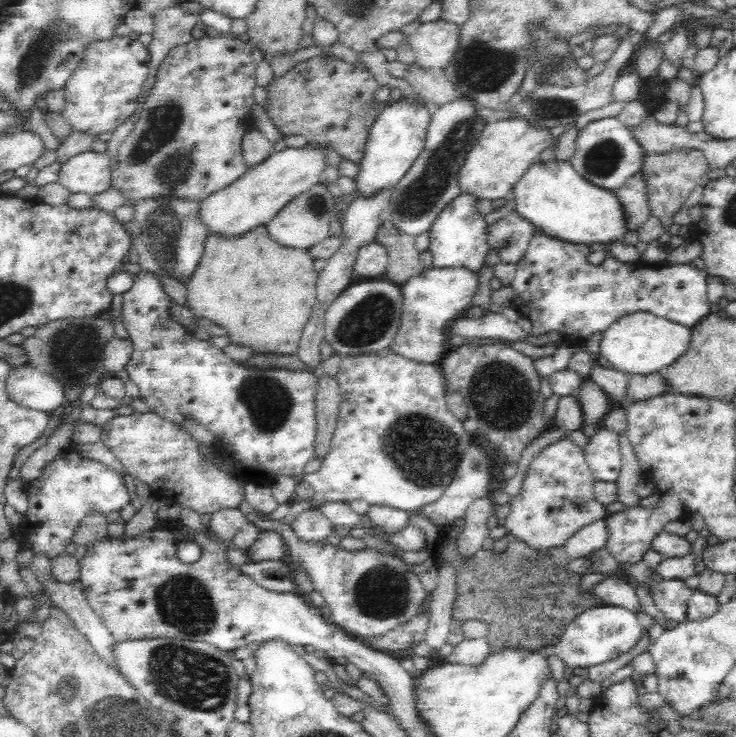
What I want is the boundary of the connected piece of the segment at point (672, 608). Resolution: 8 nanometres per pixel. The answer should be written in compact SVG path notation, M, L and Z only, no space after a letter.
M661 579L653 588L651 596L656 608L661 610L667 620L685 621L687 602L690 600L693 589L680 579Z

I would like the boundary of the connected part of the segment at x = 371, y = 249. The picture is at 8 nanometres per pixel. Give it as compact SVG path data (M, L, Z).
M375 240L358 248L352 272L356 276L381 278L389 263L386 247Z

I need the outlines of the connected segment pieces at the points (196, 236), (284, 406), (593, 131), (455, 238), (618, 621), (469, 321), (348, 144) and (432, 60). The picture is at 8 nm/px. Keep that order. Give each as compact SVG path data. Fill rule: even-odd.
M158 196L134 202L133 223L141 228L140 237L147 250L169 276L191 276L204 250L204 240L209 234L208 227L200 219L201 202L199 198L176 198Z
M150 271L132 274L133 284L122 294L120 320L132 345L133 352L126 363L129 379L138 385L139 397L148 411L176 426L183 427L188 420L204 426L216 439L216 454L232 464L234 475L246 484L260 483L270 486L280 476L300 479L304 469L315 458L314 444L317 432L315 394L318 377L313 370L286 368L256 368L245 362L236 362L222 348L207 340L196 338L183 324L171 315L174 304L160 280Z
M608 117L594 120L579 130L575 153L570 163L588 182L615 193L631 176L642 172L645 154L644 148L634 138L631 129L616 117Z
M460 192L452 202L446 204L433 221L429 230L428 250L432 253L434 267L464 267L476 272L485 265L489 250L489 226L485 221L485 216L476 208L478 201L479 199L469 192Z
M602 605L582 612L576 620L572 620L572 624L568 624L562 640L554 646L544 648L542 653L547 657L557 656L564 663L564 667L573 672L575 668L589 668L618 658L636 646L643 634L642 631L636 613L622 607Z
M484 312L476 318L463 315L454 320L448 330L448 336L461 336L467 340L473 338L504 338L504 340L524 340L526 332L517 323L506 319L502 313Z
M332 55L314 56L297 63L284 76L276 78L268 86L267 114L279 132L286 137L302 134L308 143L329 144L342 160L346 159L358 165L363 160L370 129L381 112L379 104L374 100L374 92L378 88L380 88L379 84L364 64L354 66Z
M444 20L426 22L409 35L419 68L444 70L455 58L460 27Z

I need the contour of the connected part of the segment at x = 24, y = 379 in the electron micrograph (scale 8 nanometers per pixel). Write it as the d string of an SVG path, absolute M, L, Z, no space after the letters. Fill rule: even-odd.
M30 365L10 371L7 393L12 402L34 412L52 412L66 401L65 388L53 376Z

